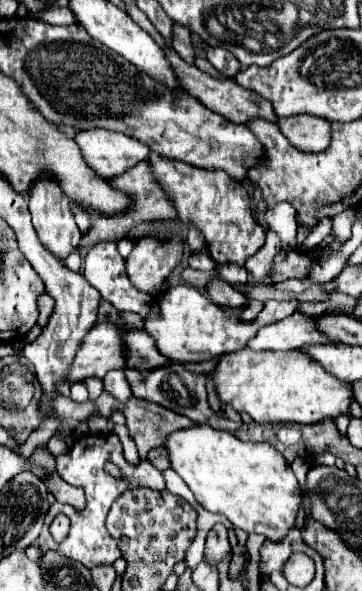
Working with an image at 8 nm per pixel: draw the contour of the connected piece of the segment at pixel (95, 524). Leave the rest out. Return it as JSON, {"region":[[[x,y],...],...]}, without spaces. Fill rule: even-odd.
{"region":[[[107,433],[107,435],[89,435],[85,439],[85,447],[71,447],[65,455],[59,455],[57,457],[57,473],[71,485],[79,485],[85,489],[85,495],[87,495],[87,505],[83,511],[77,511],[73,509],[71,505],[63,505],[63,503],[53,503],[51,509],[47,511],[45,515],[45,525],[43,525],[43,531],[39,535],[39,545],[41,545],[41,551],[49,551],[49,549],[57,549],[61,551],[63,555],[83,563],[85,567],[93,569],[97,565],[111,565],[115,559],[121,557],[121,551],[119,547],[115,545],[115,541],[111,539],[111,535],[107,533],[105,529],[105,517],[107,517],[107,511],[111,507],[111,503],[127,489],[133,489],[137,487],[137,483],[145,483],[145,487],[153,487],[153,489],[165,489],[165,481],[161,477],[161,473],[149,463],[149,461],[141,461],[137,467],[131,467],[125,459],[123,459],[123,447],[121,447],[121,441],[119,441],[119,435],[117,433]],[[107,463],[113,463],[123,477],[113,477],[105,471],[105,465]],[[57,513],[65,513],[69,519],[71,519],[71,531],[69,531],[69,537],[61,543],[55,543],[55,539],[51,537],[49,533],[49,525],[51,521],[55,519]]]}

